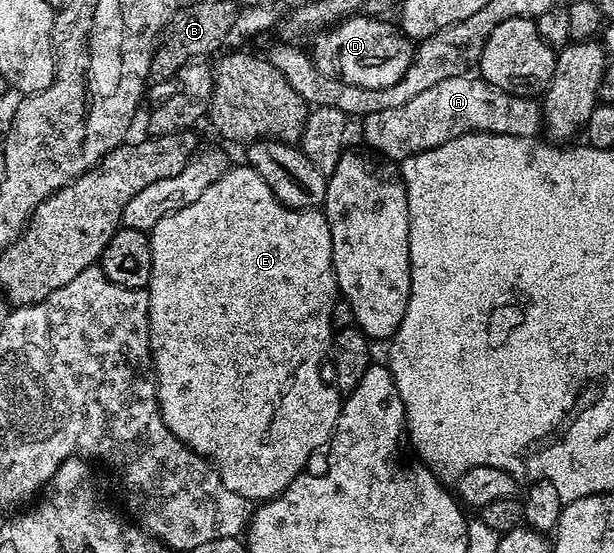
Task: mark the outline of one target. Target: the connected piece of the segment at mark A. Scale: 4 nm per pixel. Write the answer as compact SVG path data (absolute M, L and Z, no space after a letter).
M474 74L444 78L444 82L436 82L436 86L432 86L432 90L424 90L423 93L416 94L416 98L404 102L404 106L380 110L380 114L368 114L361 124L362 136L366 139L367 144L365 147L394 162L404 161L410 156L415 156L417 152L432 150L452 138L460 138L469 132L537 137L544 128L542 106L537 99L505 92Z

